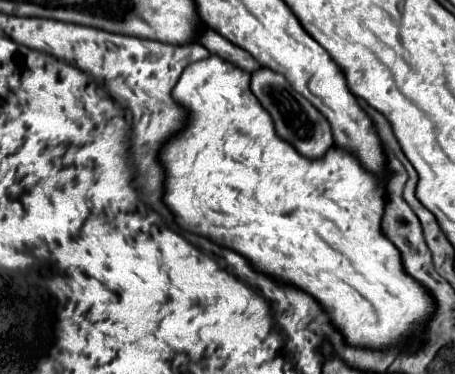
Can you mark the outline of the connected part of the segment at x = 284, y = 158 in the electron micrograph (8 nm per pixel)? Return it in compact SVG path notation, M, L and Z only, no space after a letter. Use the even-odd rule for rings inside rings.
M210 55L204 61L190 63L182 71L172 91L172 97L182 107L188 107L190 111L188 127L184 127L184 131L180 131L180 135L176 135L176 139L172 139L172 143L168 143L164 151L160 151L160 161L164 163L164 167L168 167L168 191L164 195L164 201L174 211L176 223L186 231L198 233L218 245L238 251L246 259L252 259L252 263L256 263L260 271L268 271L268 275L276 275L276 279L288 279L288 283L300 283L304 291L310 291L310 295L318 299L318 303L322 303L322 307L330 313L332 323L344 333L350 345L380 349L380 347L394 345L404 337L408 337L408 343L412 343L412 335L420 331L420 323L424 323L424 315L428 315L428 307L432 307L432 299L424 299L424 295L420 295L420 287L416 287L416 283L412 283L412 279L404 275L404 267L400 267L400 253L396 251L394 243L382 233L380 223L386 207L386 183L382 183L378 175L372 175L372 171L368 171L352 151L342 149L338 145L332 145L324 153L324 159L308 159L298 155L298 151L290 143L286 143L276 135L270 115L264 111L264 107L260 107L260 103L256 103L254 95L248 91L248 83L250 83L248 71L220 59L218 55Z

